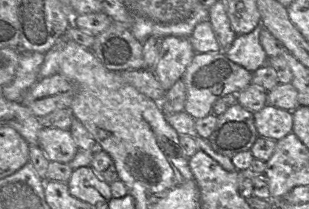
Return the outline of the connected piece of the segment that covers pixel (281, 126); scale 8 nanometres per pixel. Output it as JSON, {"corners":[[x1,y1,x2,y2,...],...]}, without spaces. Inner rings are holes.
{"corners":[[265,105,253,114,257,133,261,137,278,141,292,132,293,116,291,111]]}

